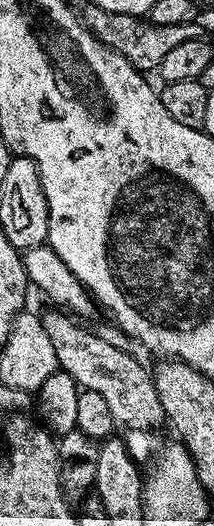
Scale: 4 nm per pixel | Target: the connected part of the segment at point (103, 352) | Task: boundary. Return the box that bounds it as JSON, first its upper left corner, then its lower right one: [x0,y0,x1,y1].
[41,309,165,431]

